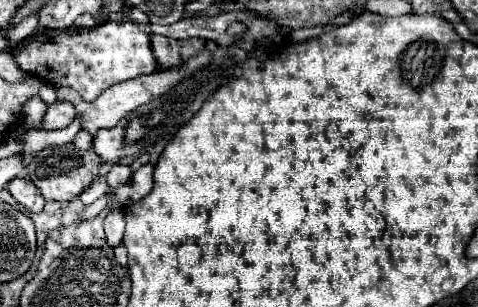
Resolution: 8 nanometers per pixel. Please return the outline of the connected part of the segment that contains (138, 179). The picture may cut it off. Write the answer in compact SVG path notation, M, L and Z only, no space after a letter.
M145 164L131 176L129 186L121 186L117 190L108 188L107 193L119 196L119 202L127 206L129 202L137 202L145 198L151 192L151 186L153 186L153 166Z

